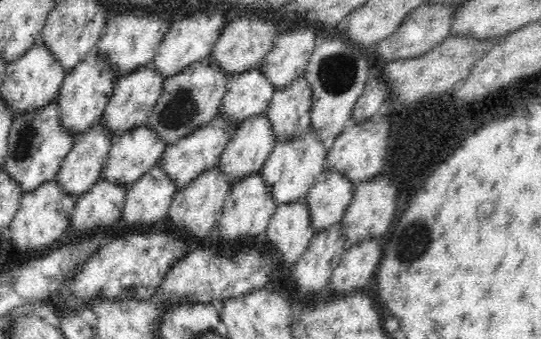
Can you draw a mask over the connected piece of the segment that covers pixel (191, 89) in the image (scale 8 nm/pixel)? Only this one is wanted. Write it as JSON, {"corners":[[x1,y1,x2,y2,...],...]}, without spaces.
{"corners":[[210,55,192,63,181,73,167,77,163,93,148,117,148,126,164,139,166,145,177,143,197,127,207,125,219,113,228,89,228,78]]}

